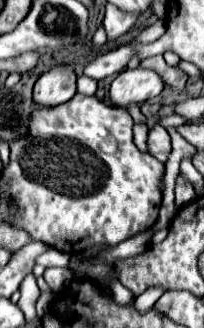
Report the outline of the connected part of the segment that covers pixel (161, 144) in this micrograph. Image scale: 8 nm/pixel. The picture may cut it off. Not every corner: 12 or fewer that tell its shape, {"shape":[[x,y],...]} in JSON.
{"shape":[[160,124],[150,130],[148,154],[165,164],[170,136]]}

